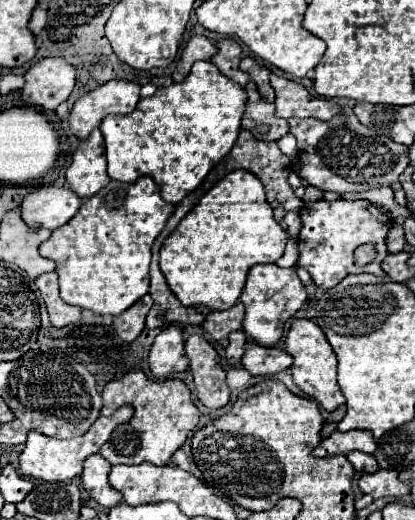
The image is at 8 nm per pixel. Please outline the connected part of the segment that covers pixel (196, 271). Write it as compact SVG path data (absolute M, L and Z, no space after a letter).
M245 170L227 174L177 224L161 248L161 272L171 292L185 304L227 310L237 304L251 266L277 262L289 236L273 218L263 184Z

